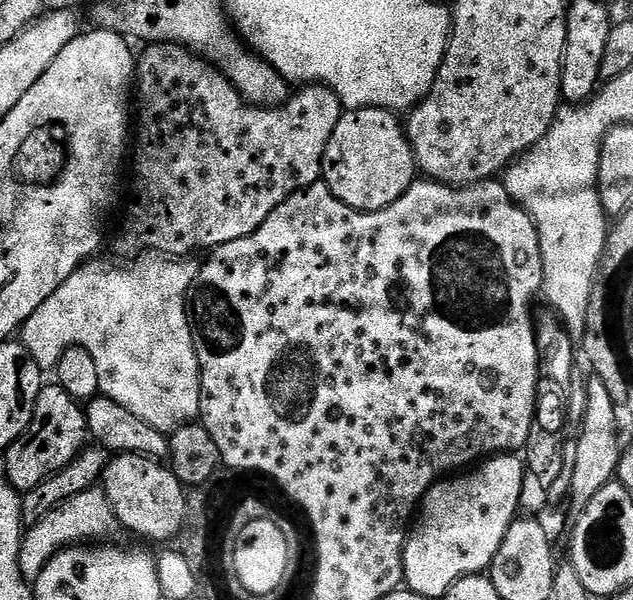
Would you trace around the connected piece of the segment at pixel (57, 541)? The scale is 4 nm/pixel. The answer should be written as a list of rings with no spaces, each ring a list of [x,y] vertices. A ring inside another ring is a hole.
[[[97,486],[88,488],[83,494],[75,494],[75,498],[63,502],[63,506],[51,510],[51,514],[44,516],[24,533],[19,550],[19,570],[25,580],[35,582],[39,574],[43,574],[43,566],[47,566],[47,562],[51,562],[51,558],[62,548],[104,541],[101,540],[104,536],[111,535],[118,528],[117,516],[104,491]]]

